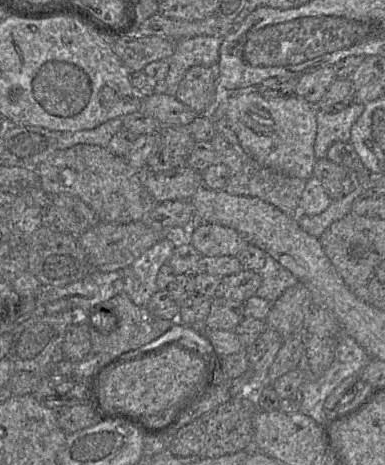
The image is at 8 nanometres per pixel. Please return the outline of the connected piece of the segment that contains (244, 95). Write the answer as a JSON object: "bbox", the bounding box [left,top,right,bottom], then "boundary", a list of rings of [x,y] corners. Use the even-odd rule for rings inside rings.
{"bbox":[226,88,317,180],"boundary":[[[243,88],[228,98],[226,118],[242,148],[261,165],[304,180],[313,176],[317,121],[312,105],[294,94],[265,98],[256,88]]]}

